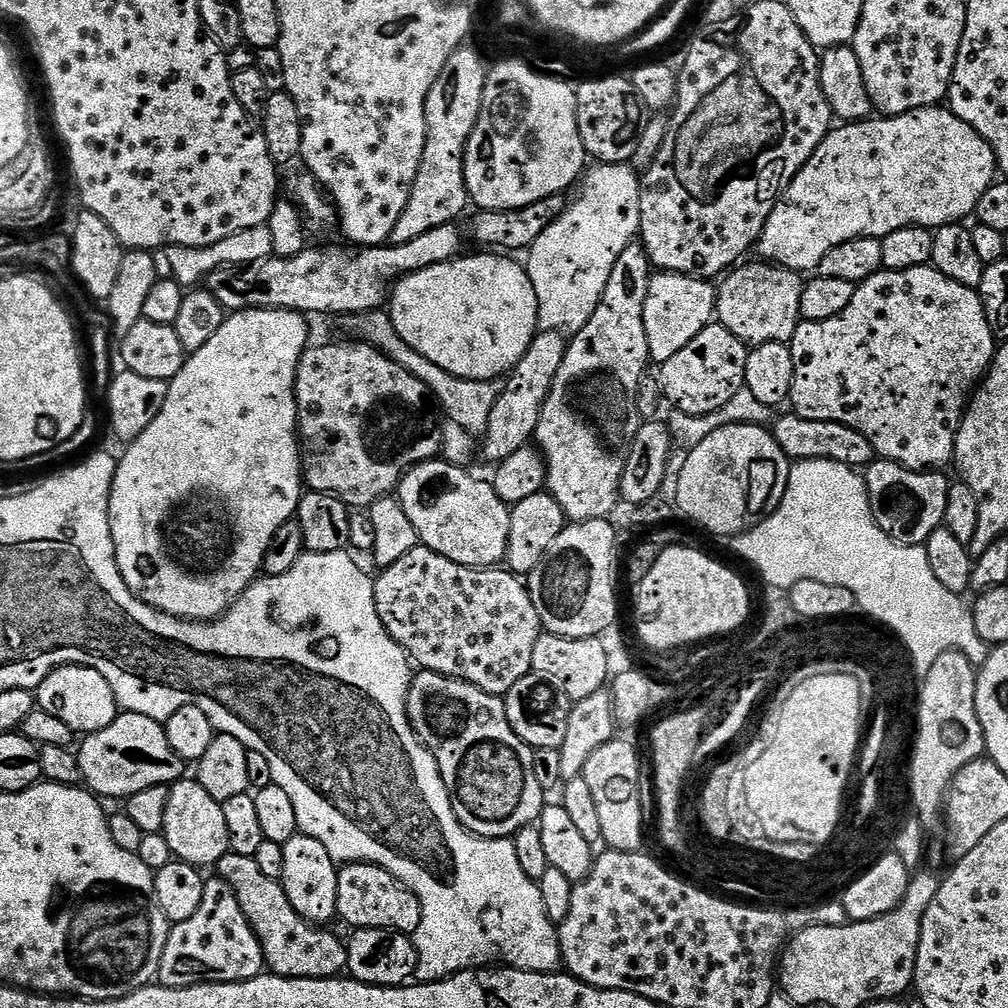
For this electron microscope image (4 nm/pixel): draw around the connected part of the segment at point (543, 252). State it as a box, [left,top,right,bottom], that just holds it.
[526,163,641,334]

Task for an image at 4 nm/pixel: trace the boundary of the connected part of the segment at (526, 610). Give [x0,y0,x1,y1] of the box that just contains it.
[374,546,542,698]

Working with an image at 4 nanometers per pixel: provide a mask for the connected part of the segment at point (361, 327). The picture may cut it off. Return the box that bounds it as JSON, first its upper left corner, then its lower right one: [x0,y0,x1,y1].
[342,310,505,438]

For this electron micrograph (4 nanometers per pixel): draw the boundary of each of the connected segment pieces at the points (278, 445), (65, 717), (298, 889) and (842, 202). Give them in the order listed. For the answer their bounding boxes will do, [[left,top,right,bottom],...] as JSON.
[[108,308,310,622],[34,664,118,734],[280,834,340,925],[755,106,997,274]]

